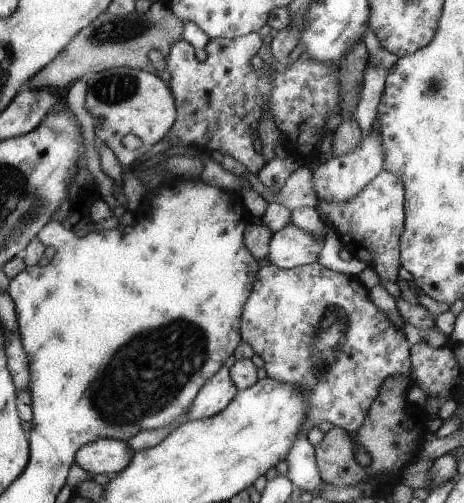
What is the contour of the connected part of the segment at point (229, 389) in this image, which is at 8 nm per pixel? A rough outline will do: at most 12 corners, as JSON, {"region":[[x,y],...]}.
{"region":[[224,365],[197,391],[185,414],[204,419],[238,390]]}

